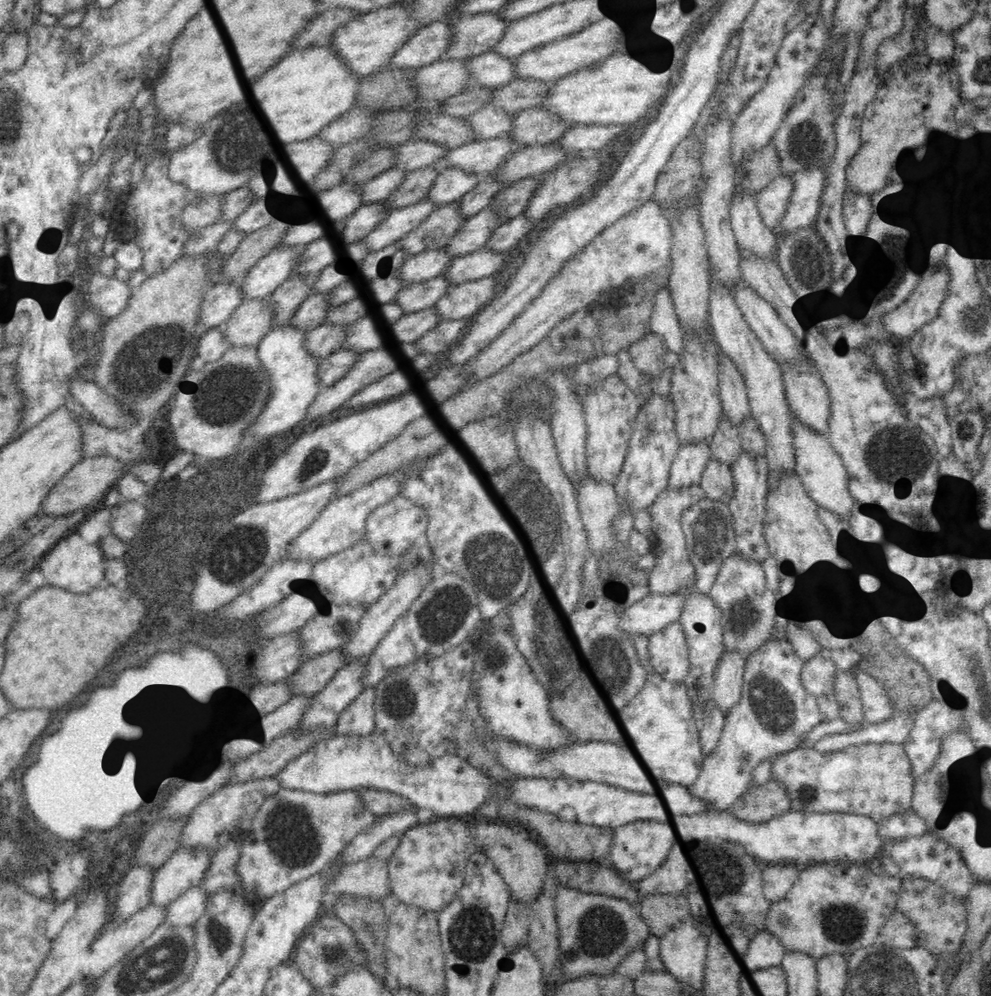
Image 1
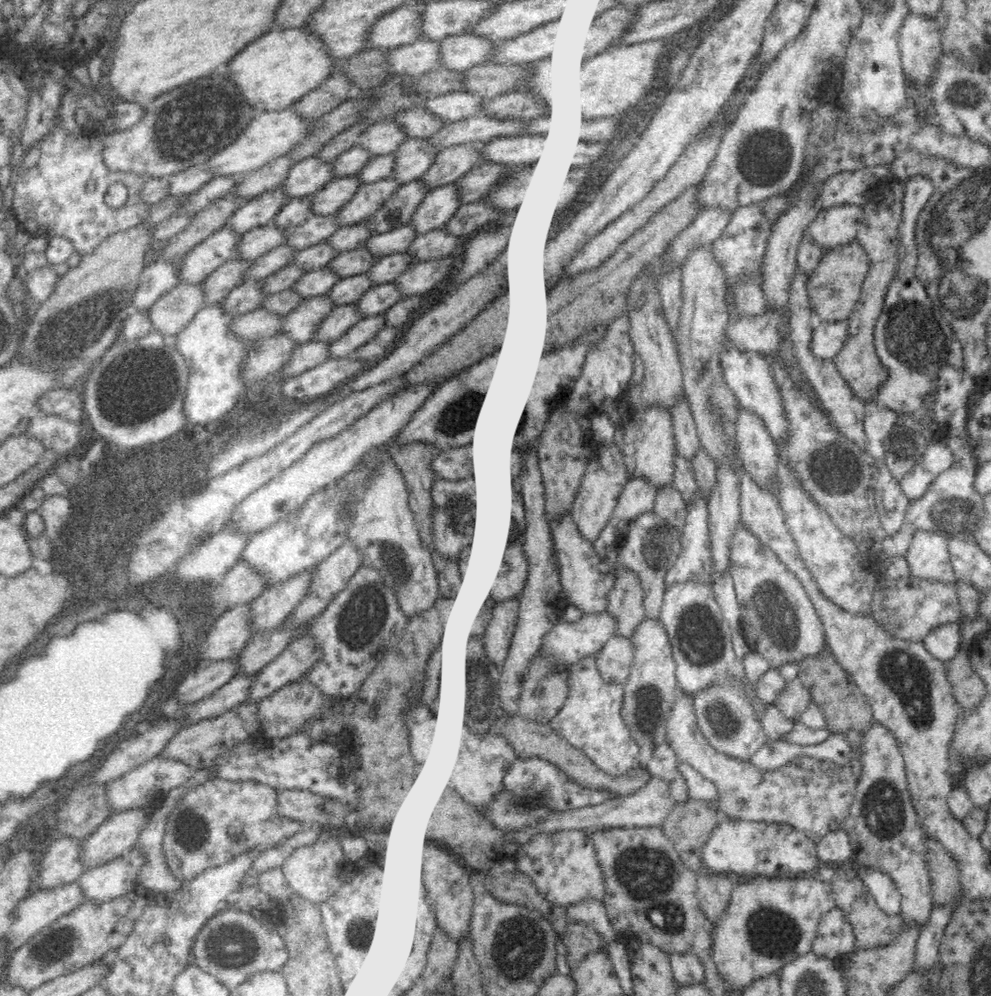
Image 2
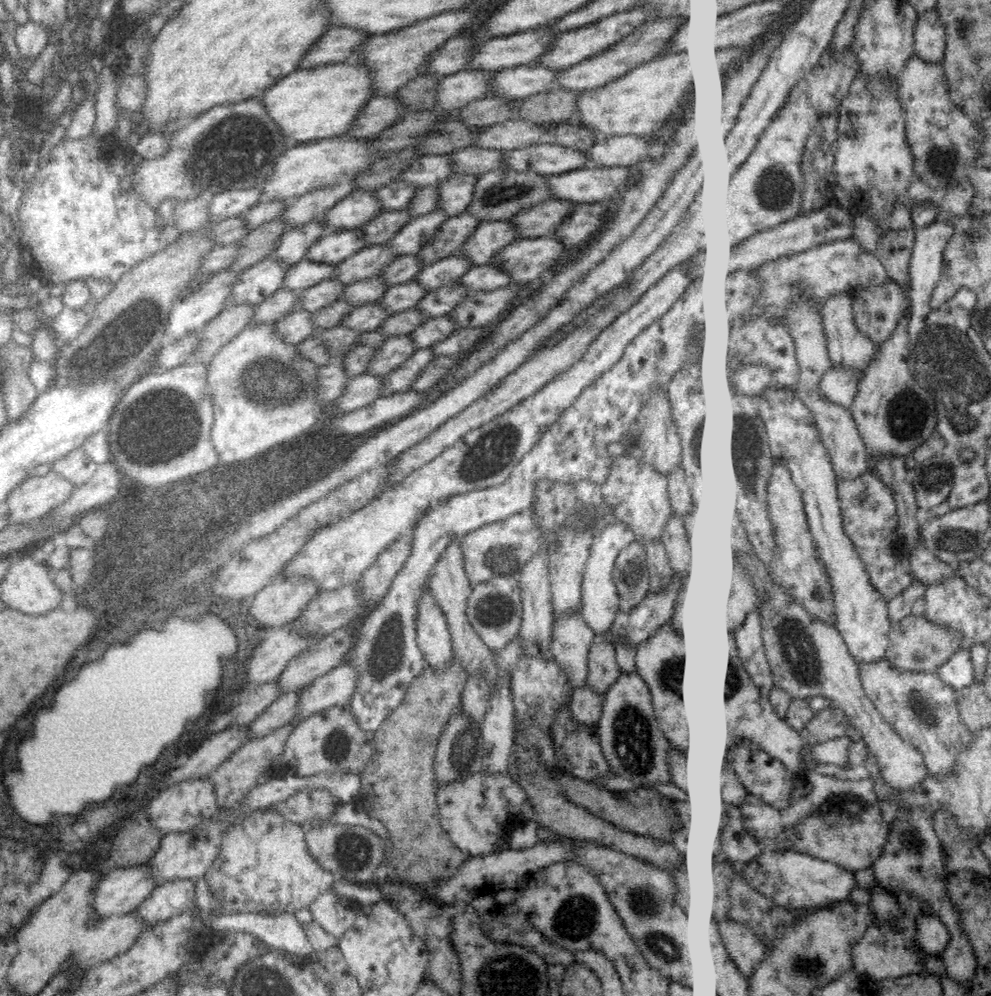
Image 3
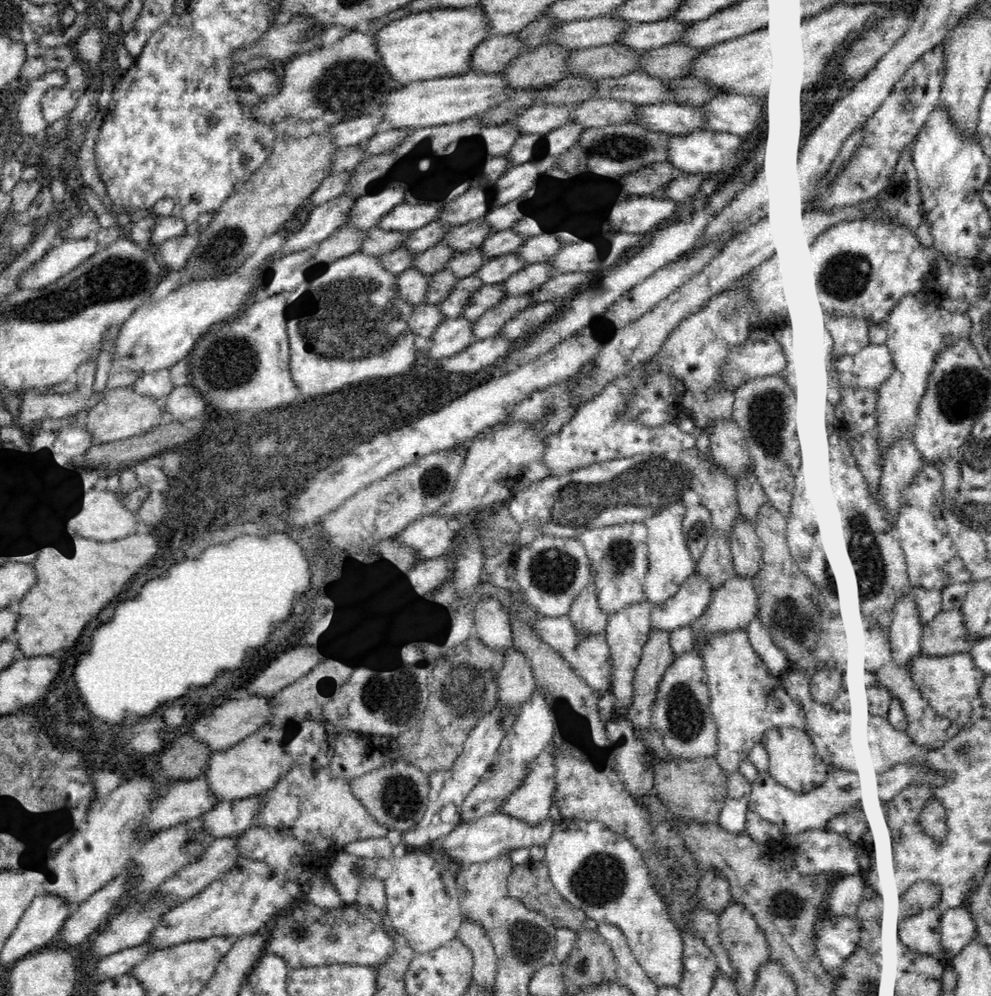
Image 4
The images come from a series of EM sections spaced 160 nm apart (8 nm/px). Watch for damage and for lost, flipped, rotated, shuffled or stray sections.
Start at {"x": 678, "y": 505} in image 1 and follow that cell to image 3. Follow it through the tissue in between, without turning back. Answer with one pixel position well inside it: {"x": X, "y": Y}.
{"x": 604, "y": 668}

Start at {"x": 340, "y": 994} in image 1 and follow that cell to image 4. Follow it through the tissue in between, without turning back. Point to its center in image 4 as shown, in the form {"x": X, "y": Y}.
{"x": 332, "y": 995}

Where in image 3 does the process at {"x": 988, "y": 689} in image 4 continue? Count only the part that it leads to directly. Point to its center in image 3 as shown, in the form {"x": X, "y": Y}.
{"x": 978, "y": 711}

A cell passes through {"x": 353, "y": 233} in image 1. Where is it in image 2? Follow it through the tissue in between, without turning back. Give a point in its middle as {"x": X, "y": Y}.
{"x": 338, "y": 192}

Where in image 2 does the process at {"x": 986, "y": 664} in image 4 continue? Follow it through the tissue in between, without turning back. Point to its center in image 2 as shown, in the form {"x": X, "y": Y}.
{"x": 944, "y": 642}

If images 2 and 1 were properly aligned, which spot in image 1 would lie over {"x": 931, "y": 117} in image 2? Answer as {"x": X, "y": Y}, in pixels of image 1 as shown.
{"x": 972, "y": 100}

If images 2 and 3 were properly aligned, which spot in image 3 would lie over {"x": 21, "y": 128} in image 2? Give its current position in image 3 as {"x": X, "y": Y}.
{"x": 17, "y": 168}

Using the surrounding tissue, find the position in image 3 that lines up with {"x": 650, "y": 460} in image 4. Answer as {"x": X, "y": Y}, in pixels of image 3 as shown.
{"x": 594, "y": 499}

